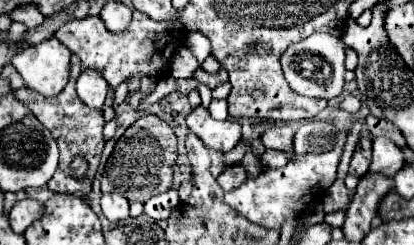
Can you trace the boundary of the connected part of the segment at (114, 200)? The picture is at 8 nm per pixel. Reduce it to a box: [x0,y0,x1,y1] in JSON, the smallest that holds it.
[101,193,129,223]

